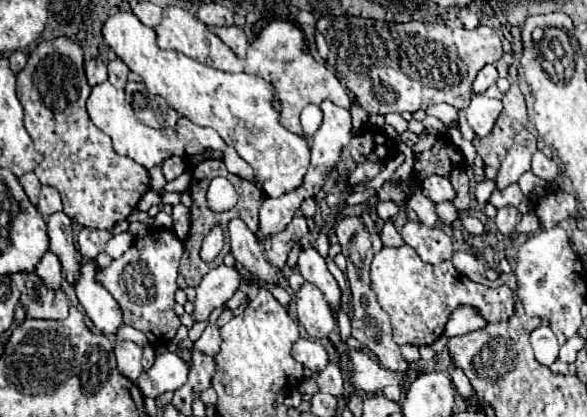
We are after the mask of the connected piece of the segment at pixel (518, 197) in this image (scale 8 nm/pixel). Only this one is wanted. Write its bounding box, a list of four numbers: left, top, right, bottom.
[489,183,525,209]

